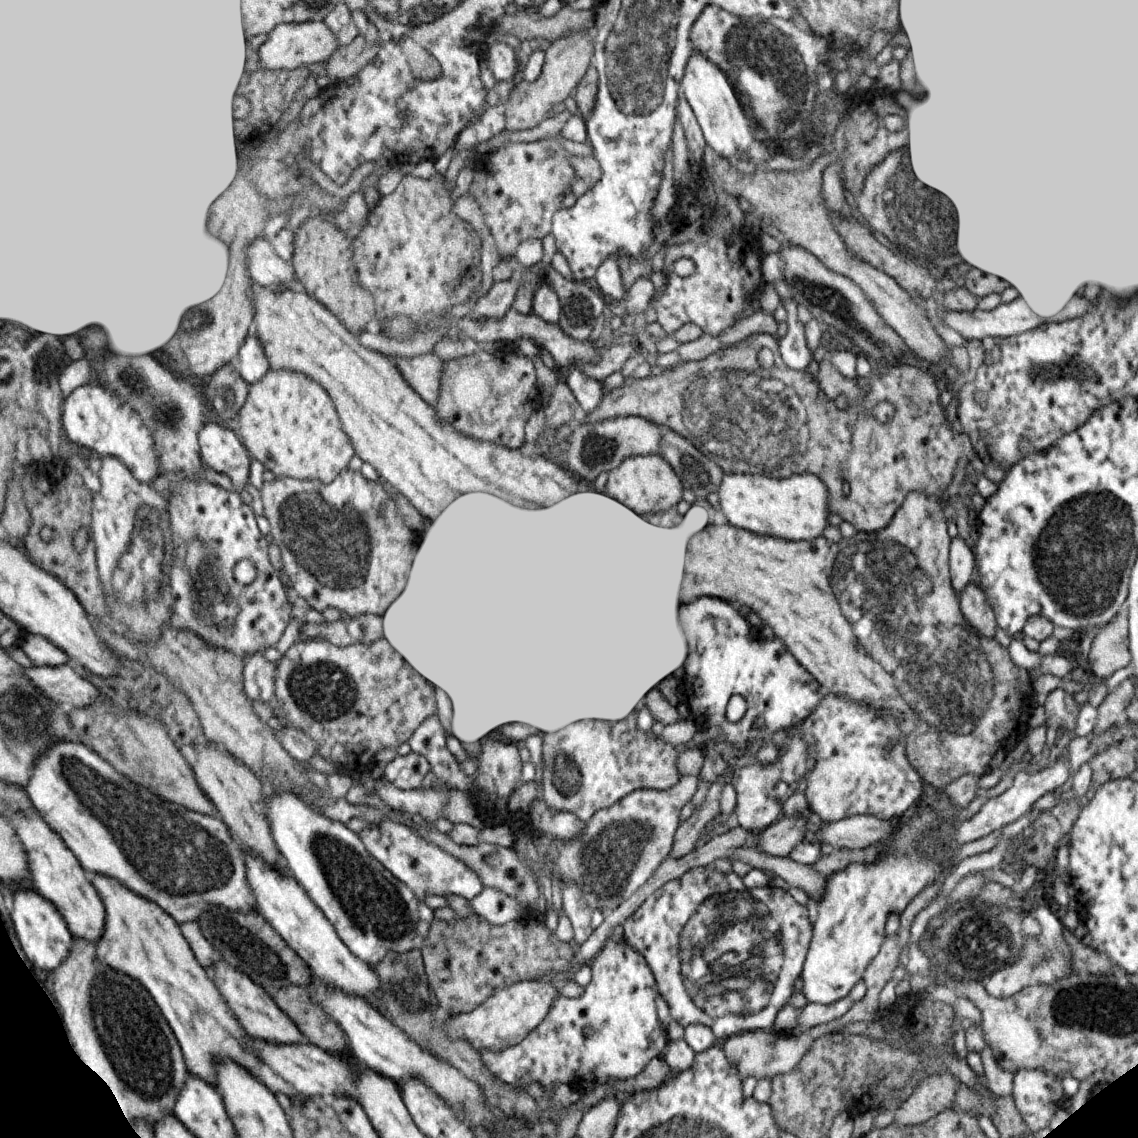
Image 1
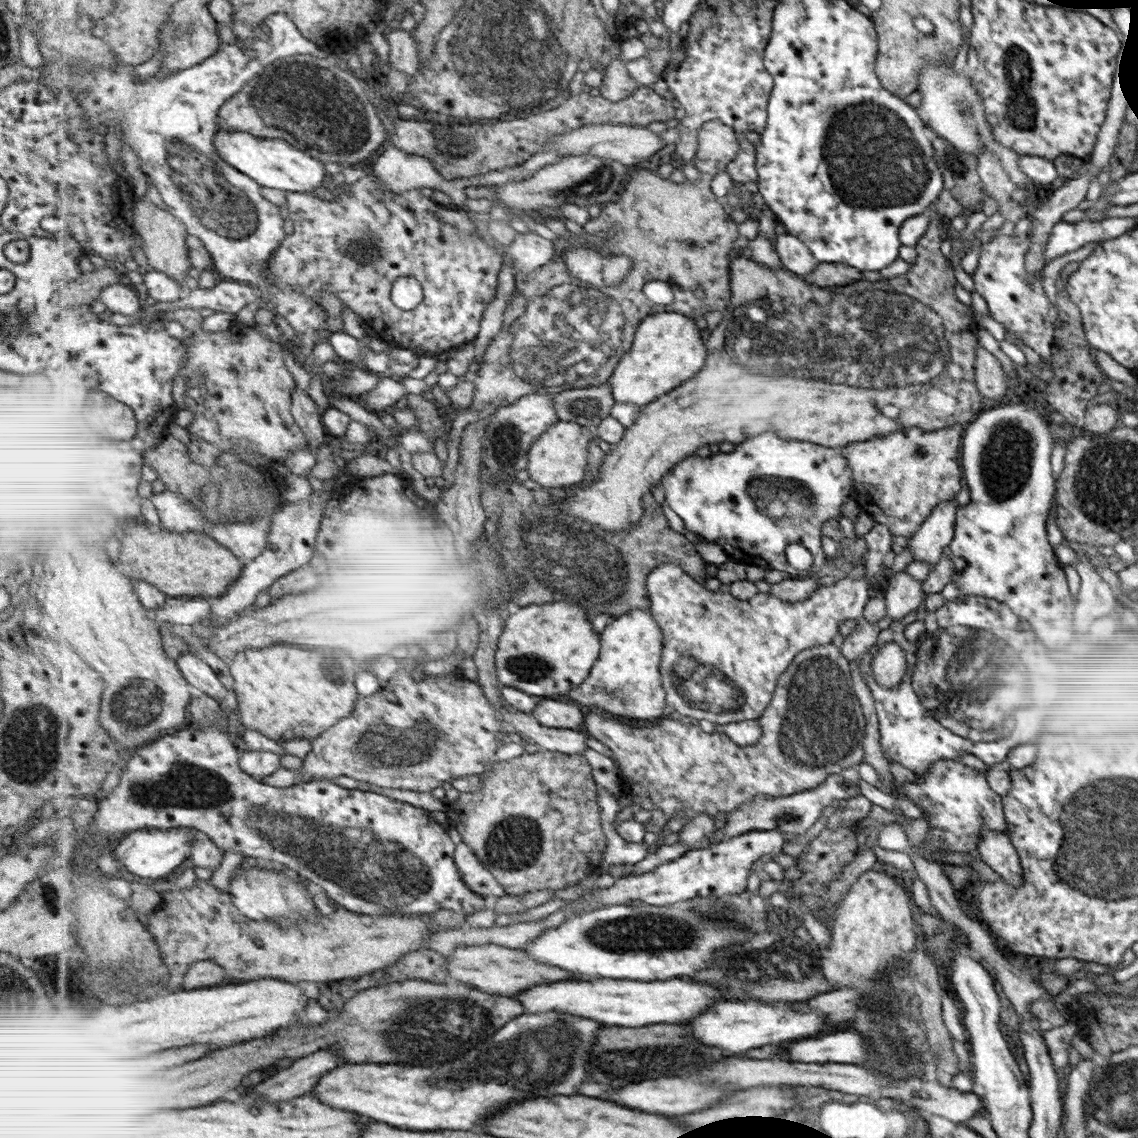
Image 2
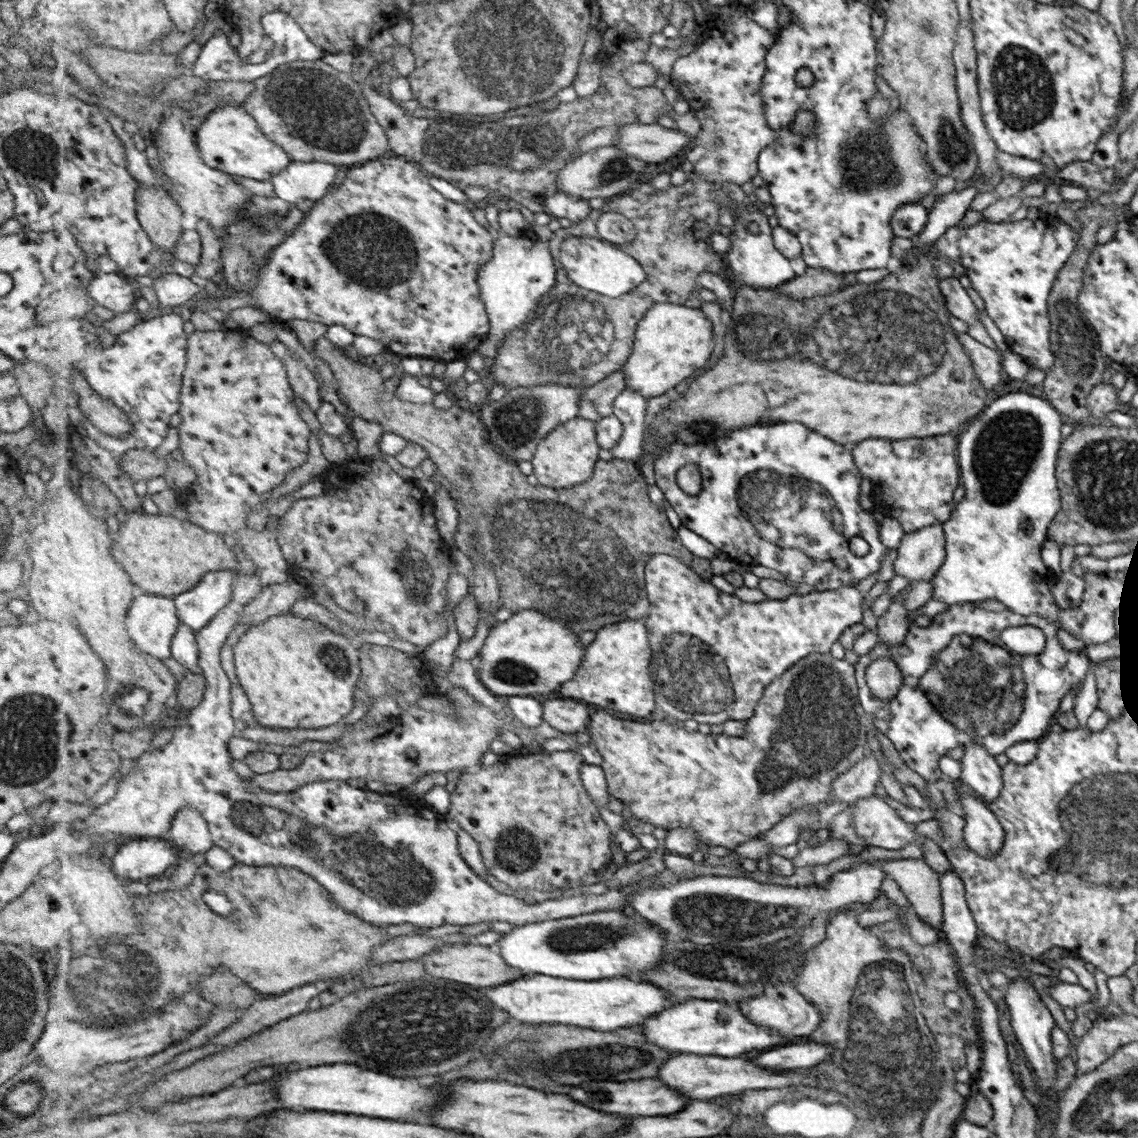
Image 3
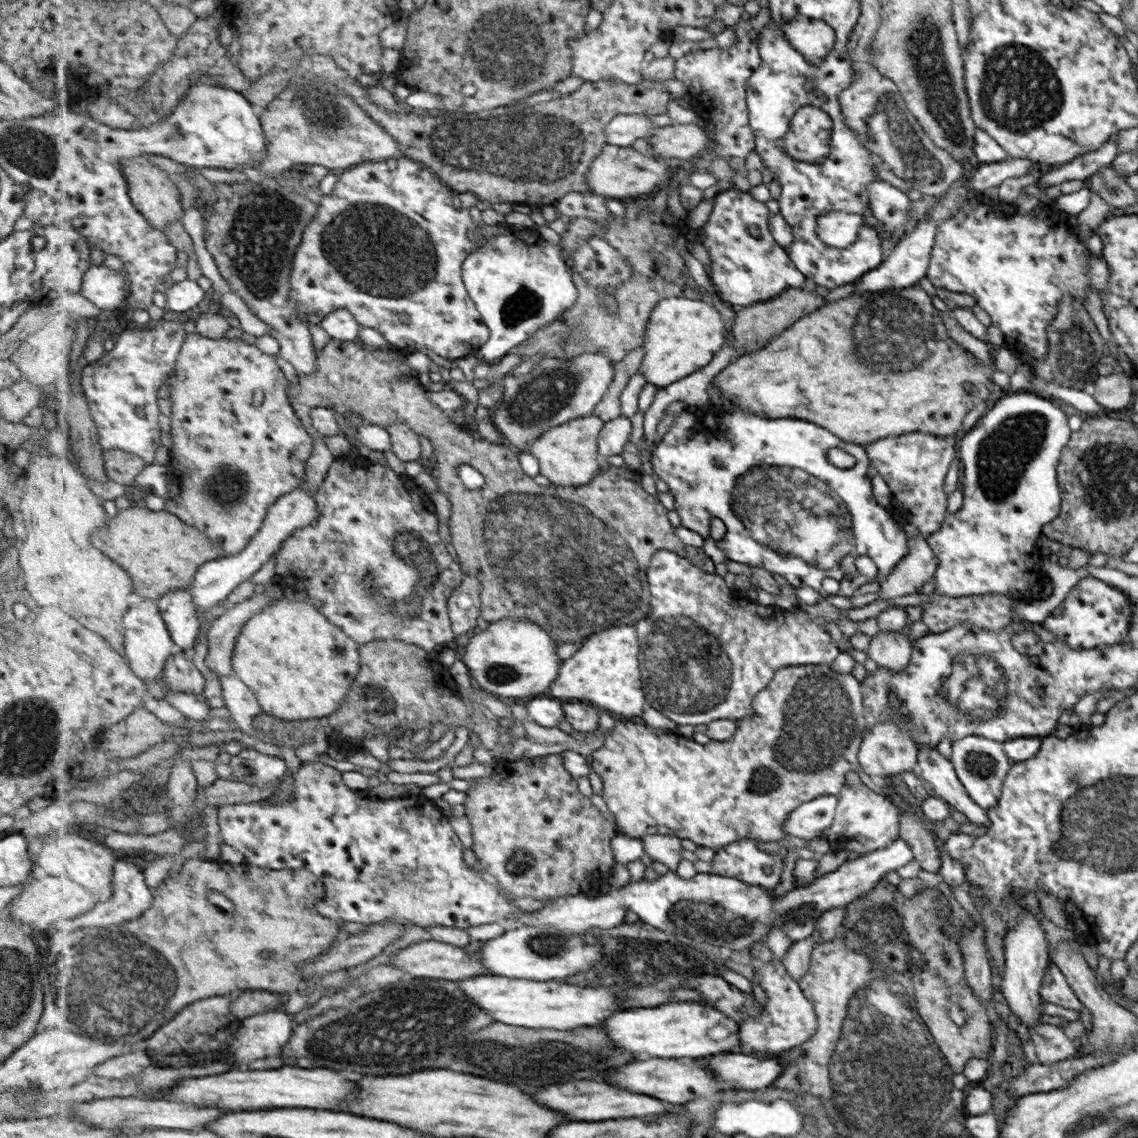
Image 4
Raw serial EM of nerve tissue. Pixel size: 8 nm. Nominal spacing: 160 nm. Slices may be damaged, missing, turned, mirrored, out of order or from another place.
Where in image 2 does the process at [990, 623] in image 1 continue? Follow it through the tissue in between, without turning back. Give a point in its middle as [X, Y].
[826, 275]

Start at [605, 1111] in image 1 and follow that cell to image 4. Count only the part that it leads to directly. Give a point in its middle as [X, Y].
[932, 765]

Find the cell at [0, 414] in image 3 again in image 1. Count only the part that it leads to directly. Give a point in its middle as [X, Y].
[289, 46]

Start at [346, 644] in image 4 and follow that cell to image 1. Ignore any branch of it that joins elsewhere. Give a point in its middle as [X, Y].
[290, 426]

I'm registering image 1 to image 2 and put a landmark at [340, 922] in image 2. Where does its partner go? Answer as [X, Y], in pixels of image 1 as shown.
[150, 608]

